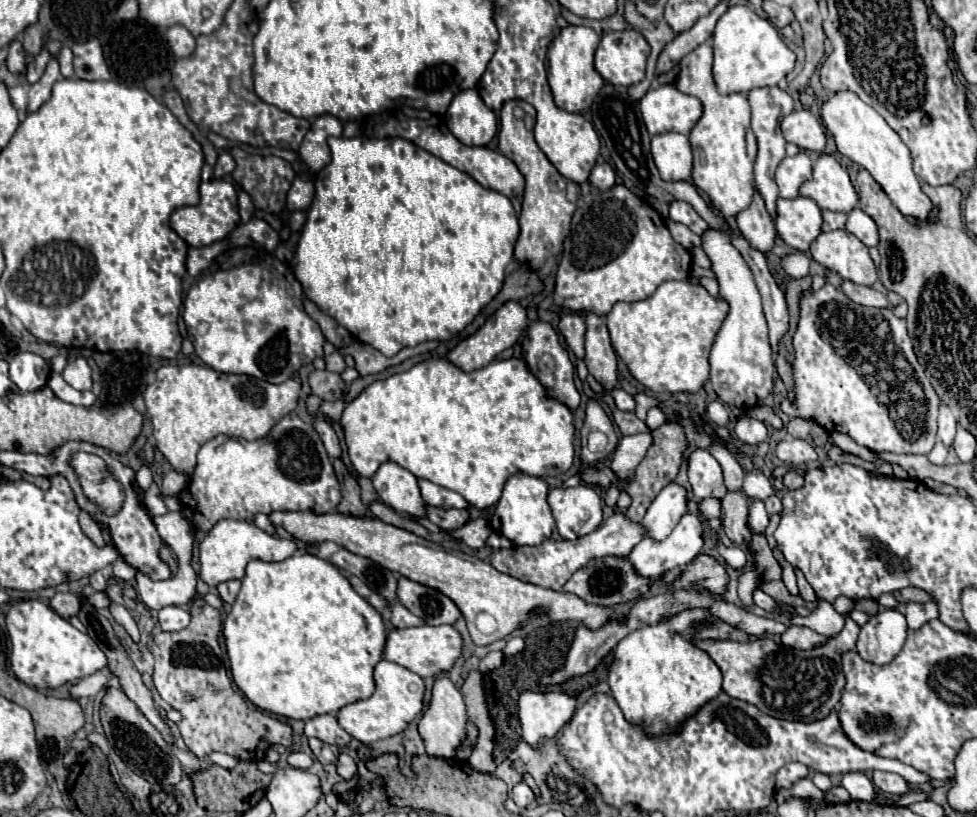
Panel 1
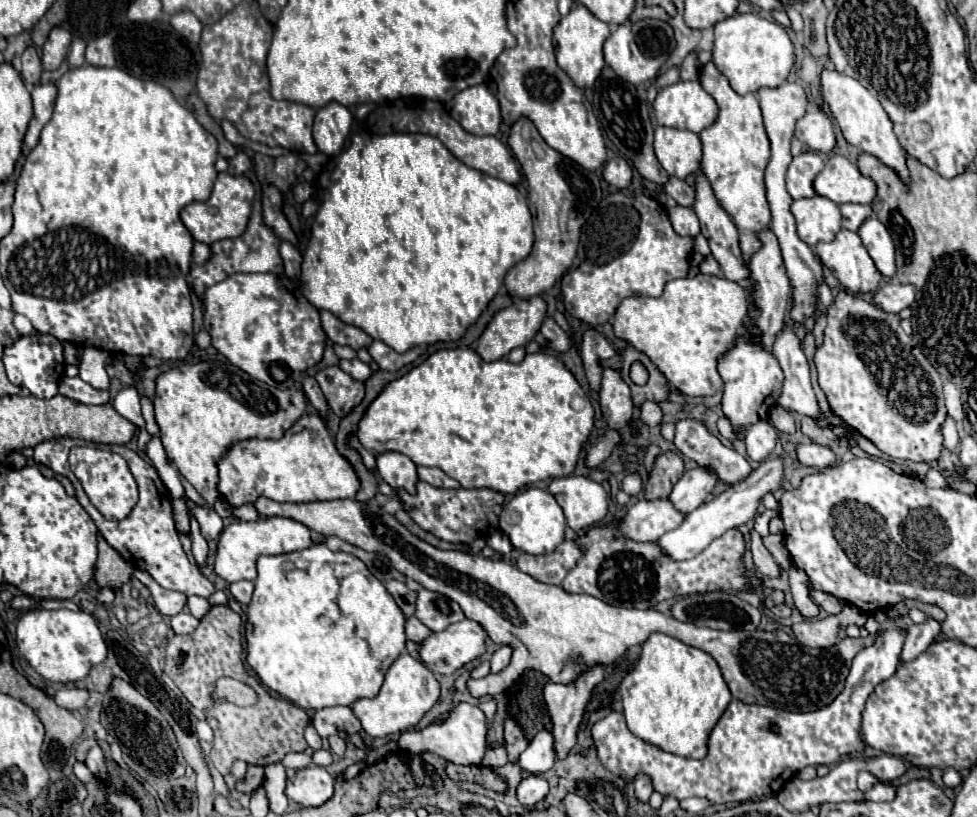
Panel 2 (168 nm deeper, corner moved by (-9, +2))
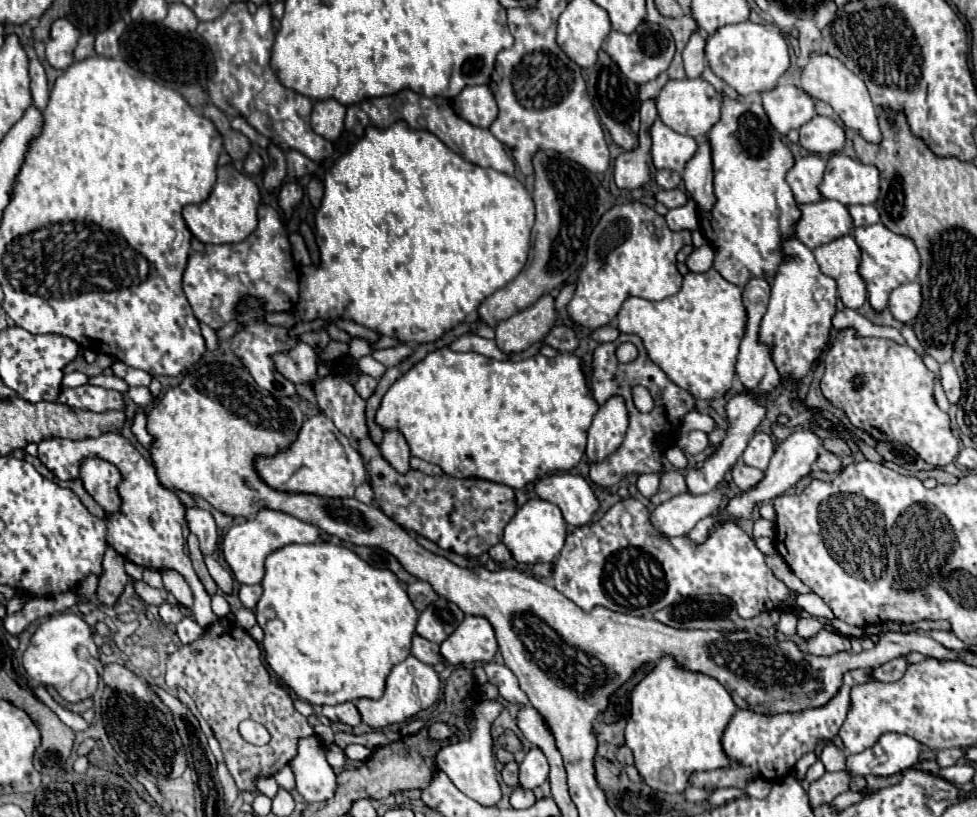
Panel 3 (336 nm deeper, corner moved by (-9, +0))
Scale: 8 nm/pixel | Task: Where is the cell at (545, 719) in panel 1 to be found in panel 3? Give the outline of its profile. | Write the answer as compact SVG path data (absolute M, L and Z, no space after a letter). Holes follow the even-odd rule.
M533 748L525 754L525 760L519 766L519 784L523 788L537 788L547 780L549 764L539 748Z

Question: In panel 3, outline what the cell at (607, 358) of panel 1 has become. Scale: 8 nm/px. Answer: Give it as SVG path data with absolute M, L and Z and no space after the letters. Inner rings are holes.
M611 396L595 414L589 428L587 456L591 462L601 462L607 458L625 438L627 432L627 406L623 396Z

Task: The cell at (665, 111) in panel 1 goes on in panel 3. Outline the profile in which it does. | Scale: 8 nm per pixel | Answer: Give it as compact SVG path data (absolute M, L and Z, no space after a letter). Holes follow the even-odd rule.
M683 78L683 80L669 80L657 96L657 112L659 118L679 134L687 134L693 138L705 136L721 118L719 112L719 94L717 90L705 82L703 78Z

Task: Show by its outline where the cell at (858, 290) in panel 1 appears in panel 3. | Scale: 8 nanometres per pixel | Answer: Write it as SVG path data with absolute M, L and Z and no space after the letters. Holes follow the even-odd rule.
M907 282L889 294L889 312L899 322L909 322L921 308L921 286L919 282Z

